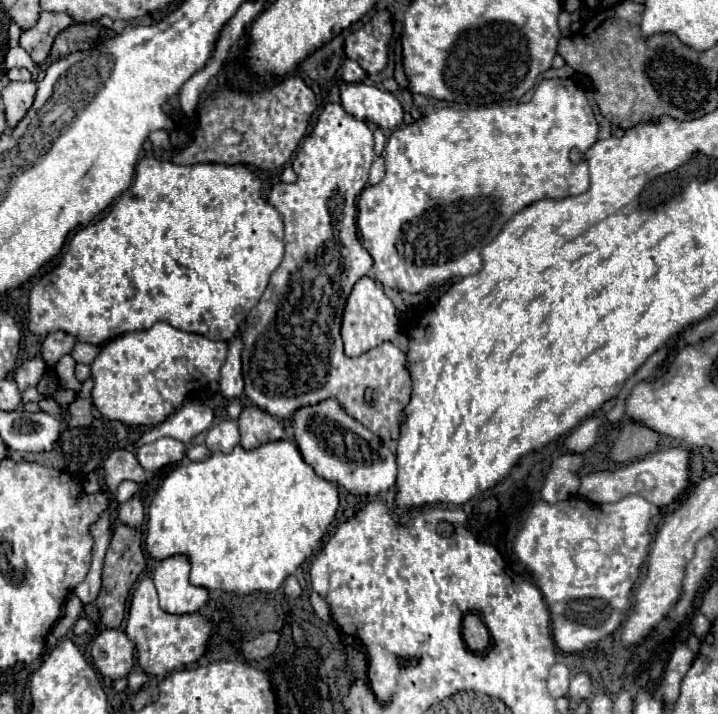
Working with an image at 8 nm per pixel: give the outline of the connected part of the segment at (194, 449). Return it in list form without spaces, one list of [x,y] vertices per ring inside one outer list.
[[[192,444],[192,446],[188,448],[188,458],[194,460],[194,462],[204,460],[204,458],[208,458],[208,456],[210,456],[210,450],[208,450],[204,444]]]

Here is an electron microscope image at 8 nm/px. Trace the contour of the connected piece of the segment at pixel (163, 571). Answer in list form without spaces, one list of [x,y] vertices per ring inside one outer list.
[[[172,556],[158,562],[154,586],[160,596],[160,608],[168,614],[194,614],[208,602],[208,590],[192,586],[188,580],[190,562],[184,556]]]

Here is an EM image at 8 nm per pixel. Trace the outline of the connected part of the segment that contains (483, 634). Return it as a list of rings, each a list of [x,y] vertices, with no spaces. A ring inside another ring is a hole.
[[[466,614],[464,624],[462,624],[462,636],[464,636],[466,646],[472,652],[482,654],[482,652],[486,652],[490,648],[490,632],[480,622],[480,616],[478,614]]]

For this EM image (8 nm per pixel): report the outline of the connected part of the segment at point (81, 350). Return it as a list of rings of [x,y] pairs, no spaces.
[[[78,342],[78,344],[74,346],[74,350],[72,350],[72,358],[74,358],[76,362],[80,362],[80,364],[92,364],[94,358],[96,358],[96,354],[100,354],[100,350],[102,350],[102,348],[98,348],[98,346]]]

